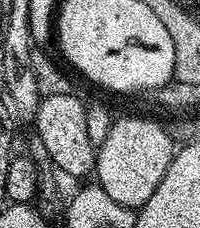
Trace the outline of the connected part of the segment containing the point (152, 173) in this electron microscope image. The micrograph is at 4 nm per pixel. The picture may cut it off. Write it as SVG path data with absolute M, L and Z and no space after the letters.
M121 116L114 121L108 138L97 145L98 162L96 165L96 183L104 188L105 193L122 206L139 209L156 194L160 178L174 161L175 141L170 139L165 127L146 116Z

